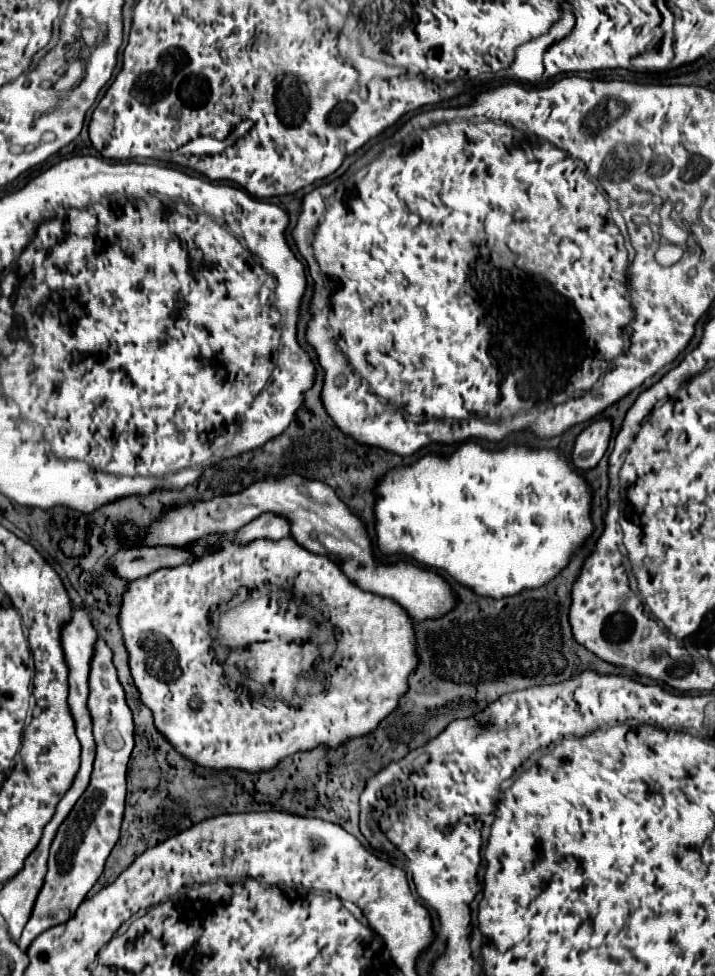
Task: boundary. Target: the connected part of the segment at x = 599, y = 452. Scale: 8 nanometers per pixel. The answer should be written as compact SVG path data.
M601 418L597 422L593 422L591 426L587 426L575 442L573 448L573 460L577 460L577 468L579 470L589 470L593 466L597 466L597 462L603 458L607 446L609 446L609 438L611 438L611 418Z

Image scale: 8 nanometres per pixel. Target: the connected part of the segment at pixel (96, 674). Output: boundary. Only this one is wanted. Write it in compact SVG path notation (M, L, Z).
M103 640L97 642L97 656L93 658L93 670L89 674L89 710L97 742L97 758L91 774L91 784L77 800L53 840L45 884L37 896L33 914L19 938L21 950L27 950L27 946L41 932L61 922L67 922L75 914L87 892L101 876L105 860L115 842L119 840L119 828L125 808L125 774L133 750L133 716L125 702L123 686L117 678L113 652Z

